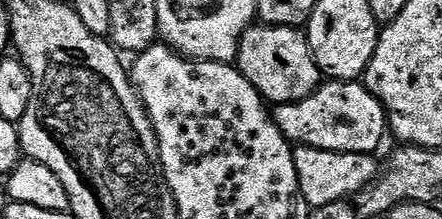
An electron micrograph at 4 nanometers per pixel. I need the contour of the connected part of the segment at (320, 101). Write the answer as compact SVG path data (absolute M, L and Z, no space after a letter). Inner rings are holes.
M338 79L322 82L311 97L298 103L279 103L272 108L271 119L290 144L314 147L335 153L366 154L365 99L367 92L361 81L344 83Z

